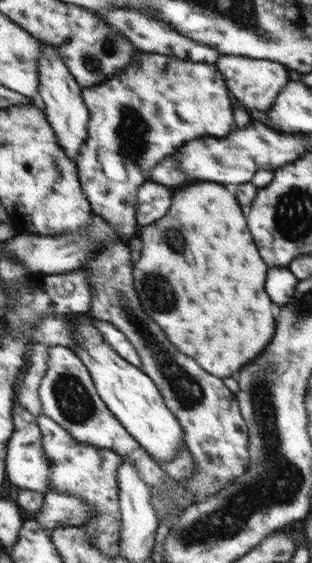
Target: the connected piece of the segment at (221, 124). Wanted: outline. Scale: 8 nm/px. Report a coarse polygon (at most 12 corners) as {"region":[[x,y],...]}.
{"region":[[139,53],[85,88],[79,157],[96,215],[129,241],[153,169],[228,137],[219,67]]}

